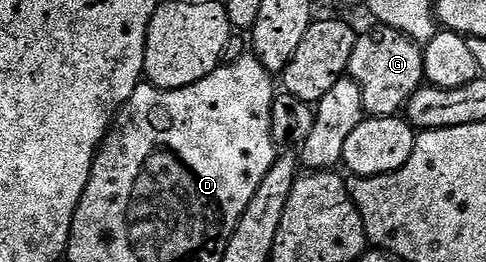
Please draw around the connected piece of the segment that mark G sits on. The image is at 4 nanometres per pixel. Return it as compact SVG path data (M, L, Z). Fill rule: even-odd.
M375 26L372 32L358 37L353 46L350 79L358 81L365 98L365 113L373 116L399 116L418 88L424 87L423 48L404 32Z

